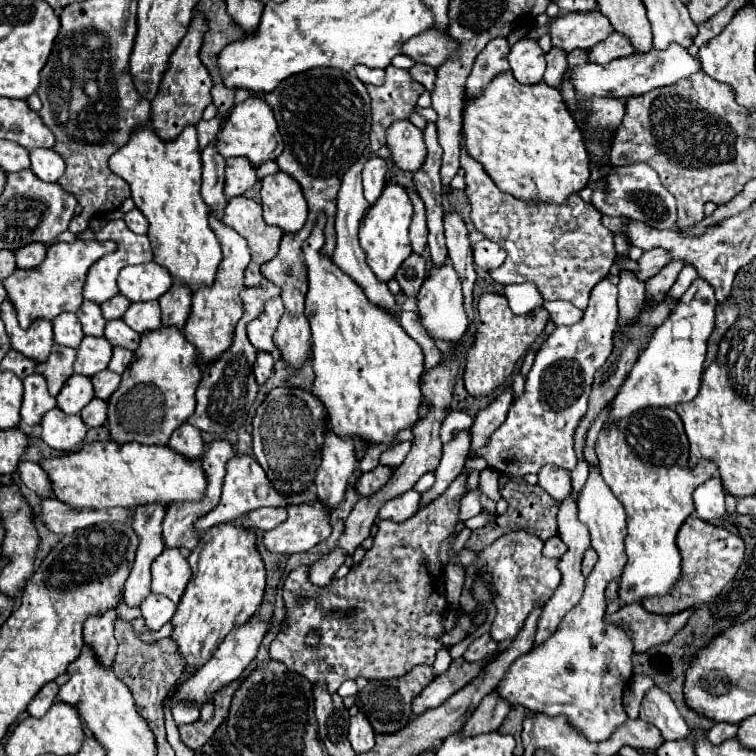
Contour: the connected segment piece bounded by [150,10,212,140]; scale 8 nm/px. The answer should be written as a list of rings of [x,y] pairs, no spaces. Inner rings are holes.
[[[194,10],[194,18],[188,26],[188,32],[180,40],[176,50],[172,52],[170,62],[168,62],[168,70],[162,76],[160,90],[158,90],[156,98],[152,100],[150,118],[152,118],[156,134],[162,140],[176,138],[186,124],[198,124],[204,108],[212,102],[212,98],[210,98],[212,78],[200,60],[200,46],[202,46],[202,38],[206,32],[208,32],[208,22],[204,20],[204,14],[200,10]]]

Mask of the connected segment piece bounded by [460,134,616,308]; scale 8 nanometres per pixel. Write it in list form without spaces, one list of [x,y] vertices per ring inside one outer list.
[[[460,134],[460,166],[466,172],[464,192],[472,202],[470,220],[474,228],[482,232],[488,240],[500,244],[508,254],[502,266],[488,272],[490,278],[502,286],[530,280],[536,282],[538,290],[544,294],[546,300],[568,300],[574,302],[574,306],[584,308],[588,304],[590,290],[596,286],[596,282],[600,282],[600,278],[608,276],[608,270],[614,264],[616,256],[616,252],[612,250],[612,232],[600,222],[602,214],[592,204],[586,204],[578,194],[572,194],[572,198],[568,198],[568,206],[532,206],[530,202],[520,202],[518,198],[504,194],[488,176],[484,166],[468,154],[464,134]]]

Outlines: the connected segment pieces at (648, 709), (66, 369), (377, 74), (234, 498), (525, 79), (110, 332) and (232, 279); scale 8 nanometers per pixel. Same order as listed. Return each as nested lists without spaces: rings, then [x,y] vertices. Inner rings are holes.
[[[656,686],[652,690],[648,690],[646,698],[642,700],[640,720],[654,724],[662,732],[664,740],[676,740],[690,732],[688,724],[680,716],[672,698]]]
[[[60,344],[52,346],[52,352],[42,366],[42,376],[46,378],[48,390],[52,396],[58,396],[58,392],[64,386],[64,382],[68,380],[68,376],[74,374],[74,370],[72,370],[74,358],[76,358],[74,348],[60,346]]]
[[[358,64],[354,68],[354,72],[366,84],[384,84],[384,70],[376,70],[376,68],[368,68],[364,64]]]
[[[234,456],[226,464],[226,478],[224,478],[224,490],[222,490],[220,504],[212,512],[202,516],[196,522],[196,528],[198,530],[208,530],[214,524],[232,522],[232,520],[240,518],[240,514],[248,514],[248,510],[256,510],[256,508],[262,508],[262,506],[290,506],[290,504],[301,504],[316,499],[317,496],[311,489],[306,489],[304,494],[296,494],[292,498],[282,498],[282,494],[276,494],[276,490],[272,490],[272,484],[268,482],[262,466],[256,462],[254,456]]]
[[[530,38],[518,40],[512,46],[508,60],[510,60],[512,74],[520,84],[542,82],[542,74],[546,70],[546,58],[536,40],[530,40]]]
[[[110,320],[106,324],[106,332],[104,336],[108,338],[108,342],[112,346],[122,346],[122,348],[128,348],[128,350],[136,350],[138,344],[140,344],[140,334],[134,332],[124,320]]]
[[[212,212],[208,216],[210,228],[214,230],[216,238],[222,244],[222,262],[218,266],[216,278],[210,286],[202,286],[192,294],[192,312],[190,318],[184,326],[184,336],[188,338],[188,342],[196,344],[196,350],[200,354],[202,364],[208,364],[212,360],[216,360],[232,342],[232,332],[236,322],[242,316],[242,300],[240,300],[240,292],[246,288],[244,286],[244,270],[250,264],[250,250],[246,240],[230,226],[226,226],[220,218],[216,218]]]

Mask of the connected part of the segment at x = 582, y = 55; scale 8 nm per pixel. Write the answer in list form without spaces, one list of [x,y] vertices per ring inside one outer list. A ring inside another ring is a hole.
[[[576,48],[568,54],[568,66],[574,68],[574,66],[582,66],[582,64],[588,64],[590,58],[588,58],[588,50],[582,50],[582,48]]]

